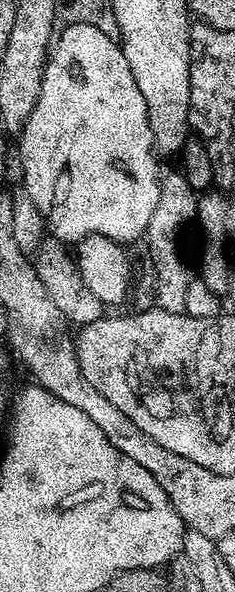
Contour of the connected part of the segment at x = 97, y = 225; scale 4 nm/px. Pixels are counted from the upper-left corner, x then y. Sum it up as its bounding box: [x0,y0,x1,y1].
[17,23,160,245]

